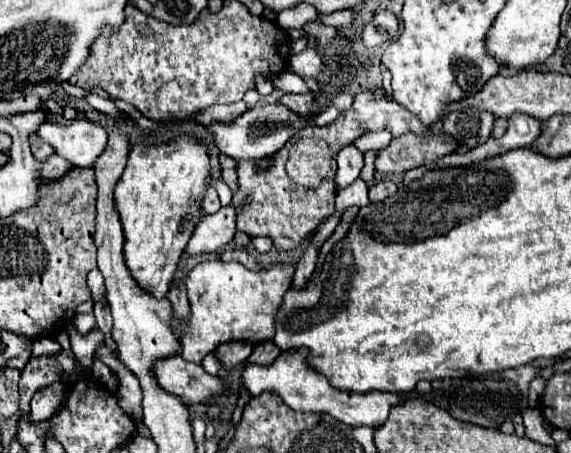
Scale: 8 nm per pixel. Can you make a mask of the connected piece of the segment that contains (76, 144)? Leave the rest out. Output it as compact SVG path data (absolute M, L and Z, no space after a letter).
M77 117L65 127L53 127L53 123L41 123L37 135L55 147L57 155L69 159L77 167L93 167L97 157L107 145L107 131L89 119Z

